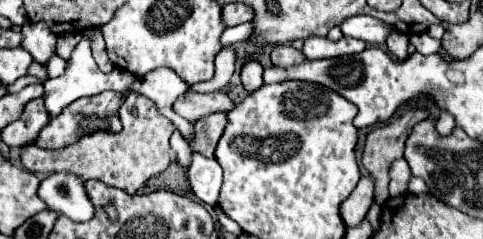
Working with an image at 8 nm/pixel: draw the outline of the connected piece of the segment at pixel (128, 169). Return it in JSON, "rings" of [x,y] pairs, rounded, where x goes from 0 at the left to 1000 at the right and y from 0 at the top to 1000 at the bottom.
{"rings":[[[267,389],[259,406],[259,431],[255,431],[255,548],[234,565],[234,556],[193,556],[193,565],[176,565],[172,582],[164,582],[159,598],[147,598],[139,615],[126,615],[126,623],[89,623],[89,615],[77,615],[72,598],[60,598],[60,607],[48,607],[43,615],[43,682],[48,699],[56,699],[56,715],[64,724],[114,724],[114,715],[147,715],[147,724],[159,724],[164,741],[172,741],[176,757],[184,749],[201,749],[201,757],[213,757],[230,782],[242,782],[242,791],[255,791],[259,808],[267,816],[280,816],[288,799],[292,774],[300,774],[300,757],[325,724],[337,724],[350,682],[362,674],[362,640],[354,632],[354,607],[350,607],[350,573],[358,565],[362,548],[362,523],[337,490],[329,473],[329,456],[321,439],[313,439],[313,414],[296,406],[296,397],[284,397],[284,389]]]}

